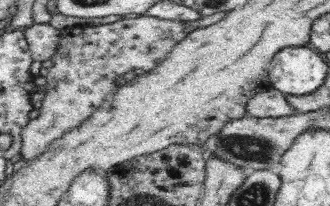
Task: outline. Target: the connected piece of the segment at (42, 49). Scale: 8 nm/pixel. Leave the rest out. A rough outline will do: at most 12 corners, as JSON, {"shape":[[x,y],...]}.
{"shape":[[34,24],[22,31],[33,60],[56,53],[59,29]]}

